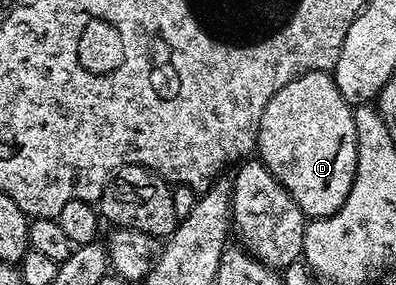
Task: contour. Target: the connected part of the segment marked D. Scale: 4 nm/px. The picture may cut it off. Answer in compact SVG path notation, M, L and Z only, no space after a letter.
M331 71L307 72L276 89L274 98L270 98L260 116L256 152L270 174L274 174L290 198L294 198L305 217L332 216L343 206L356 177L356 123L353 105L342 98L342 90L338 90L335 75Z

